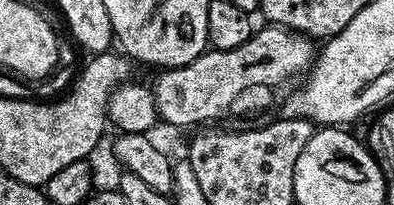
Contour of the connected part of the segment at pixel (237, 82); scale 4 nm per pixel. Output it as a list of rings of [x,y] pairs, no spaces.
[[[270,23],[265,27],[267,29],[259,28],[248,43],[240,43],[240,47],[228,51],[210,47],[192,59],[192,63],[163,68],[159,72],[162,74],[152,82],[159,118],[170,125],[202,127],[217,122],[214,121],[217,117],[226,117],[231,98],[246,85],[278,81],[278,77],[294,68],[305,74],[316,56],[315,42],[305,33],[295,33],[280,25]]]

